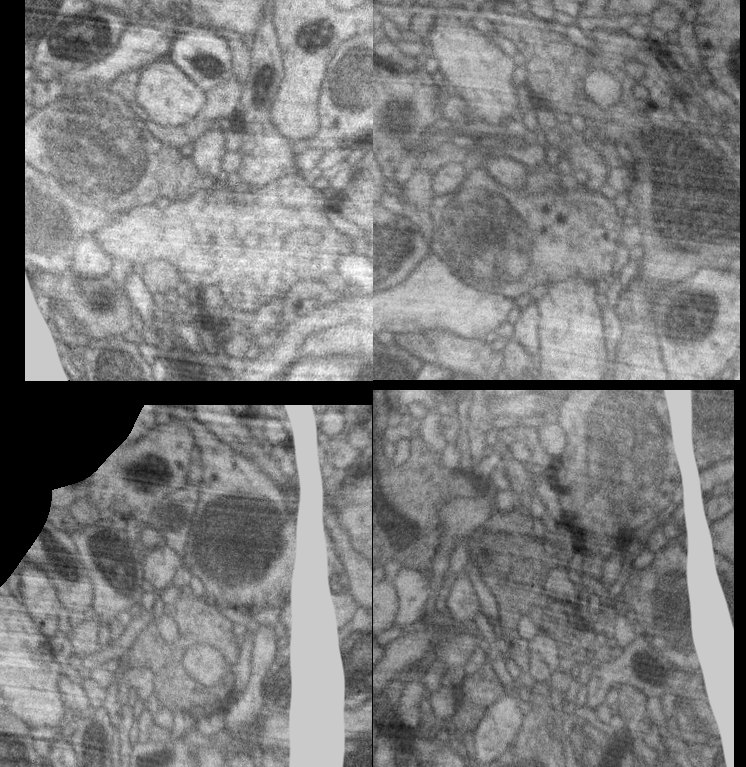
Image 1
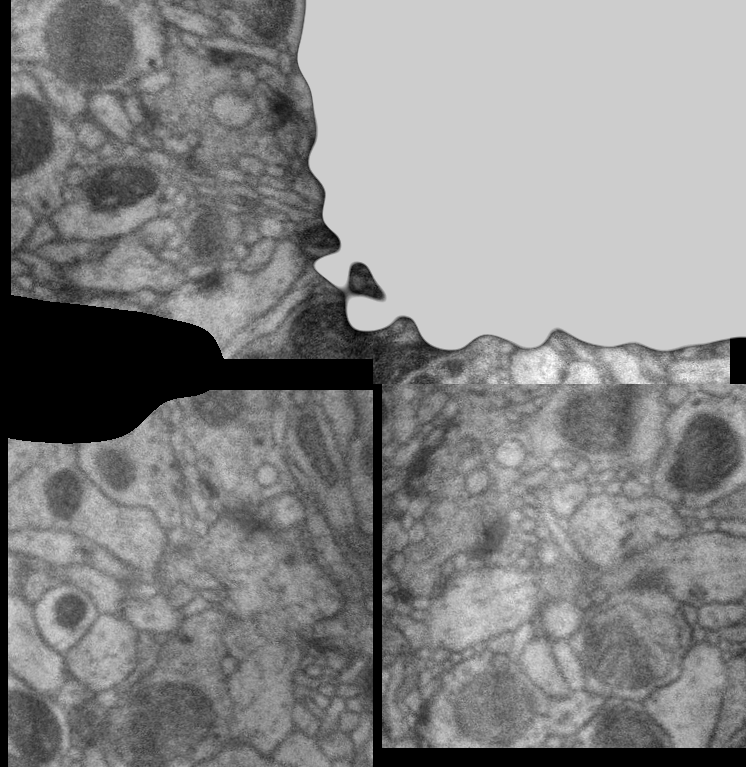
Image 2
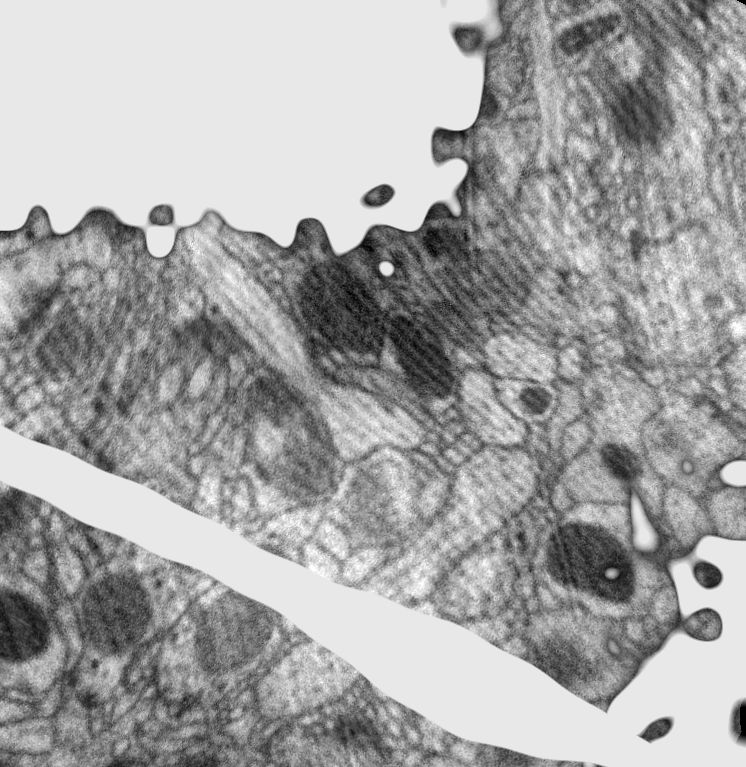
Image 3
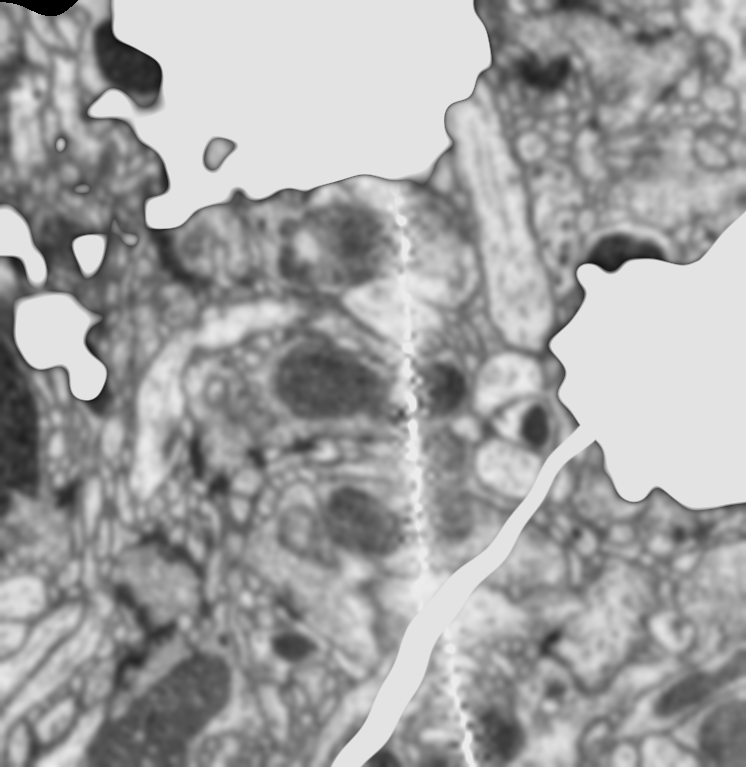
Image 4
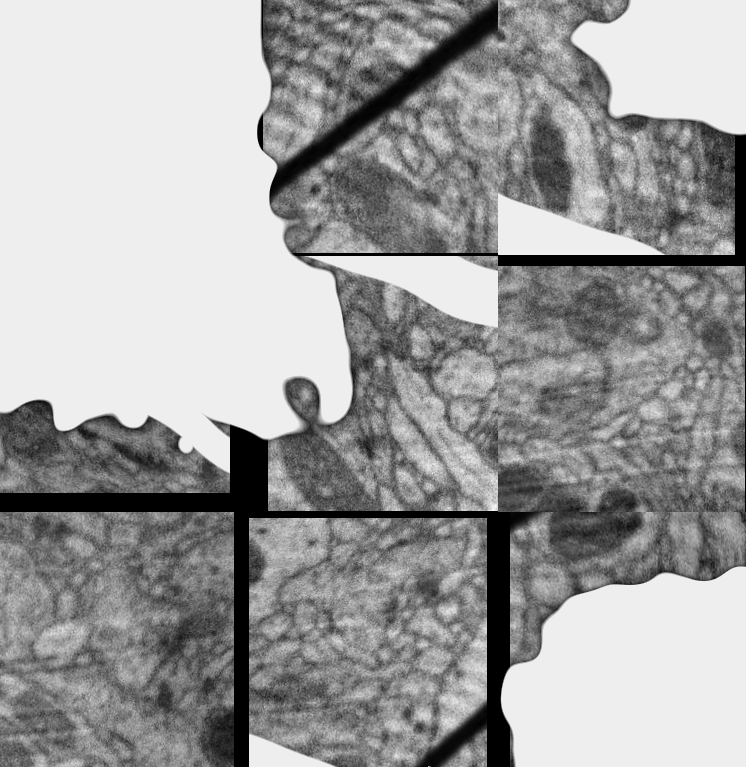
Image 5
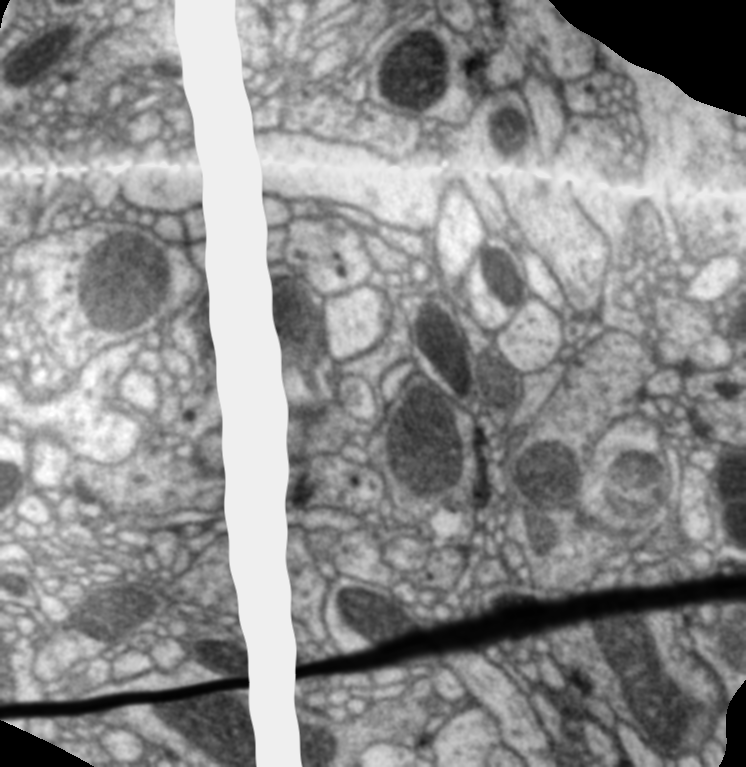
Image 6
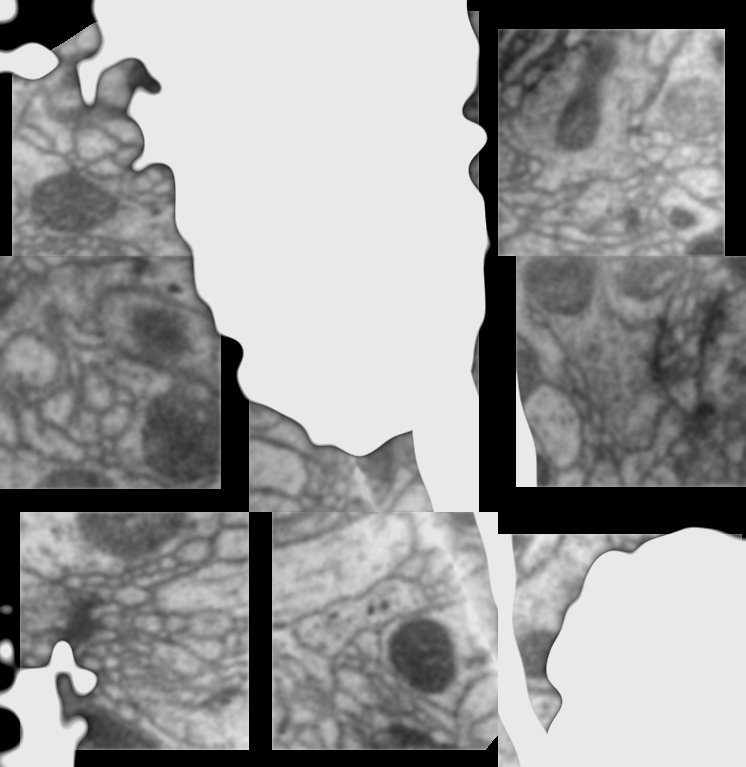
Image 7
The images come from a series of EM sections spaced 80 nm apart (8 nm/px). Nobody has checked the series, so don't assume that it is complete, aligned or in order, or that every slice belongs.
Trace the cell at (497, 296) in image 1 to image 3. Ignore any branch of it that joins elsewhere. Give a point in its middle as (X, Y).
(239, 296)

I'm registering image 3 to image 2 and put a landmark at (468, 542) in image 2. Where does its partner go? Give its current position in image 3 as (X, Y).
(337, 734)

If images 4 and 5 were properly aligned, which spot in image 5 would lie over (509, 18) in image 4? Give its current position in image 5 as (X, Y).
(462, 546)

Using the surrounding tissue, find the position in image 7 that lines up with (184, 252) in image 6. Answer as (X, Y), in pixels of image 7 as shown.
(215, 522)

